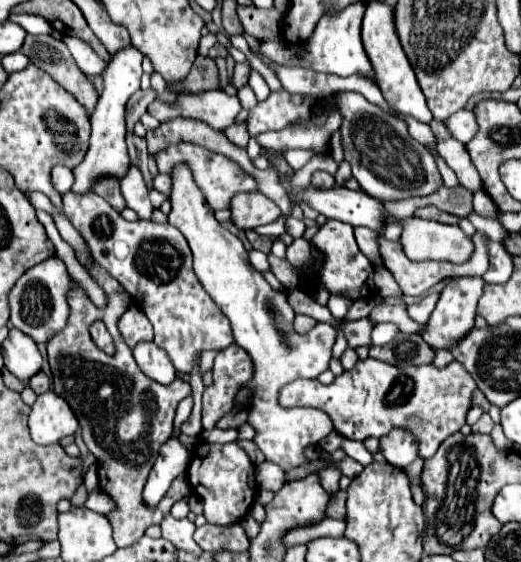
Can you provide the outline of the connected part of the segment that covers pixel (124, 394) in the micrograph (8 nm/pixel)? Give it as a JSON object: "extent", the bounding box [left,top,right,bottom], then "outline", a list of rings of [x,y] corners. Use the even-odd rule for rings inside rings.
{"extent":[48,260,192,546],"outline":[[[92,260],[92,264],[84,268],[104,290],[108,302],[104,308],[94,306],[86,290],[76,280],[72,280],[72,290],[68,290],[68,306],[70,306],[68,324],[64,330],[60,330],[60,334],[54,334],[48,340],[48,360],[54,378],[54,392],[62,396],[74,410],[82,428],[82,438],[100,464],[98,468],[100,488],[106,494],[110,494],[118,506],[118,510],[108,516],[114,530],[114,542],[116,546],[130,546],[144,534],[144,530],[150,524],[160,524],[162,516],[170,512],[174,502],[190,492],[186,475],[179,475],[156,508],[146,508],[142,504],[142,488],[146,484],[154,458],[160,446],[172,436],[176,406],[192,390],[190,384],[178,376],[172,384],[162,386],[142,374],[142,370],[138,368],[132,356],[132,350],[120,338],[116,326],[120,314],[124,314],[130,302],[130,296],[120,286],[120,282],[116,282],[96,260]],[[92,320],[106,320],[106,328],[116,344],[114,356],[104,354],[92,342],[88,332]],[[112,432],[114,432],[114,456],[112,456],[112,448],[104,448],[100,442],[100,440],[110,440]]]}

